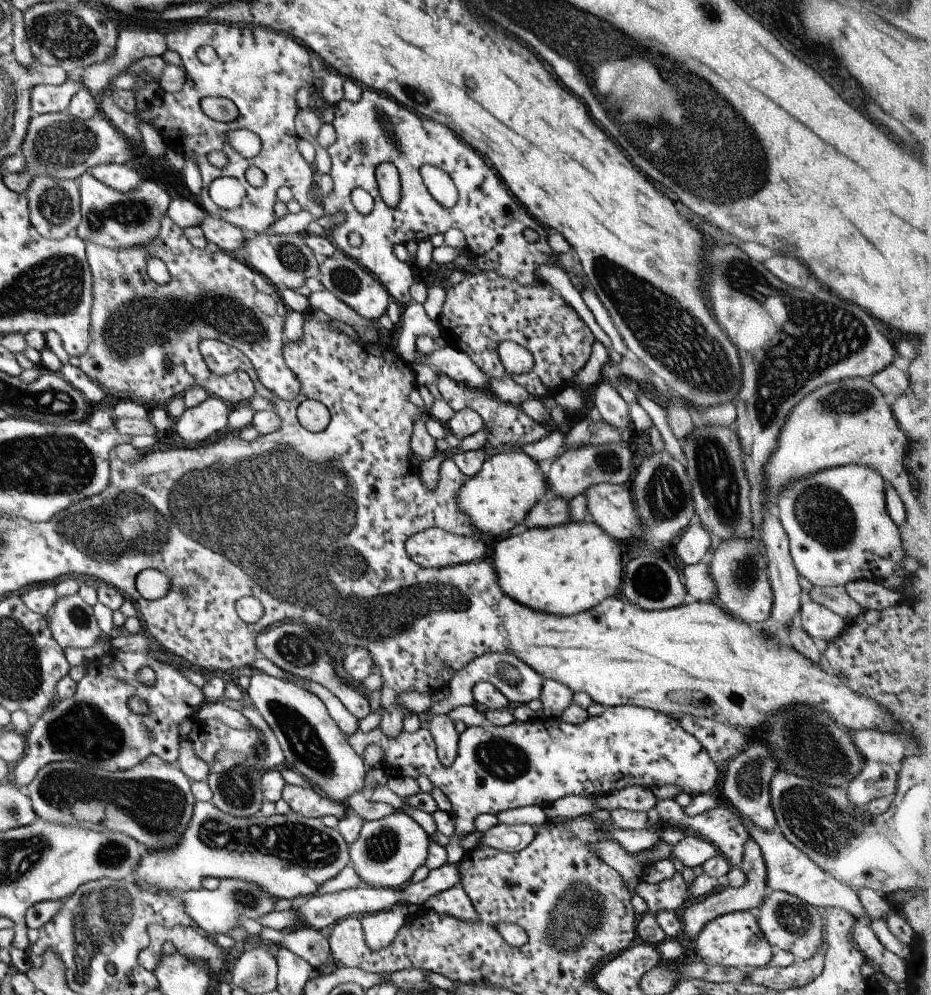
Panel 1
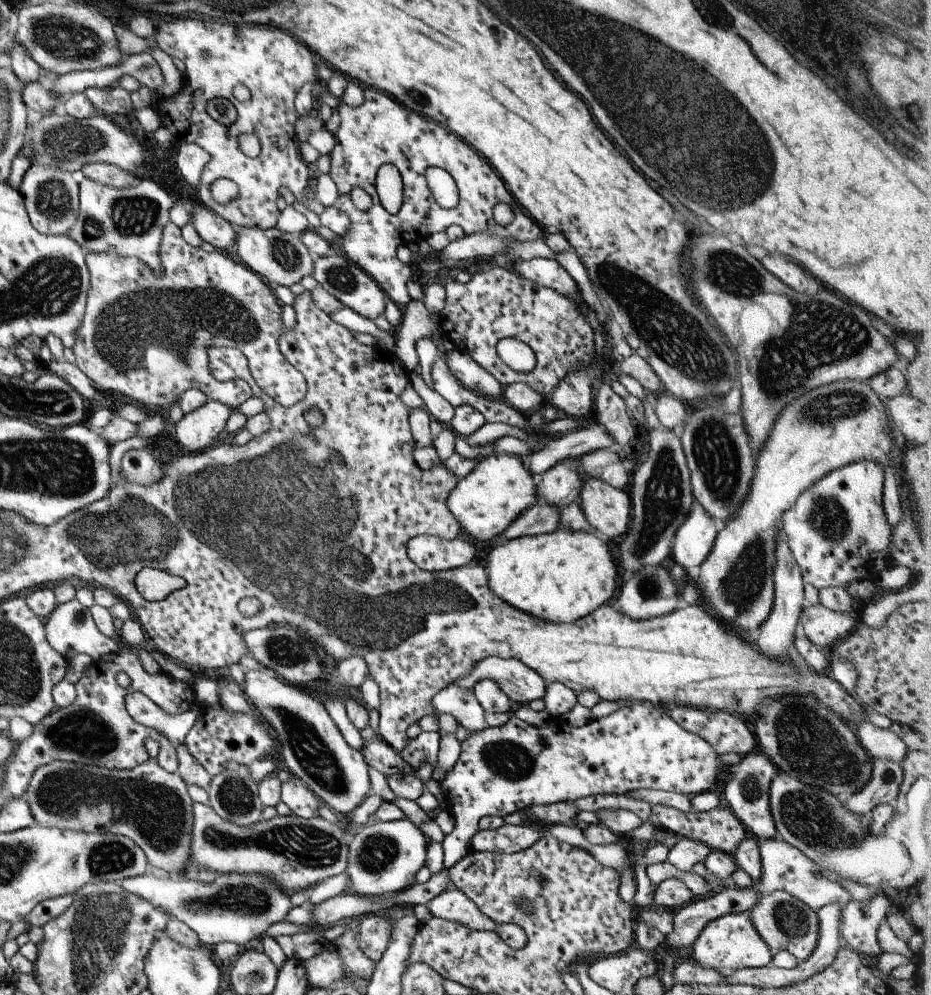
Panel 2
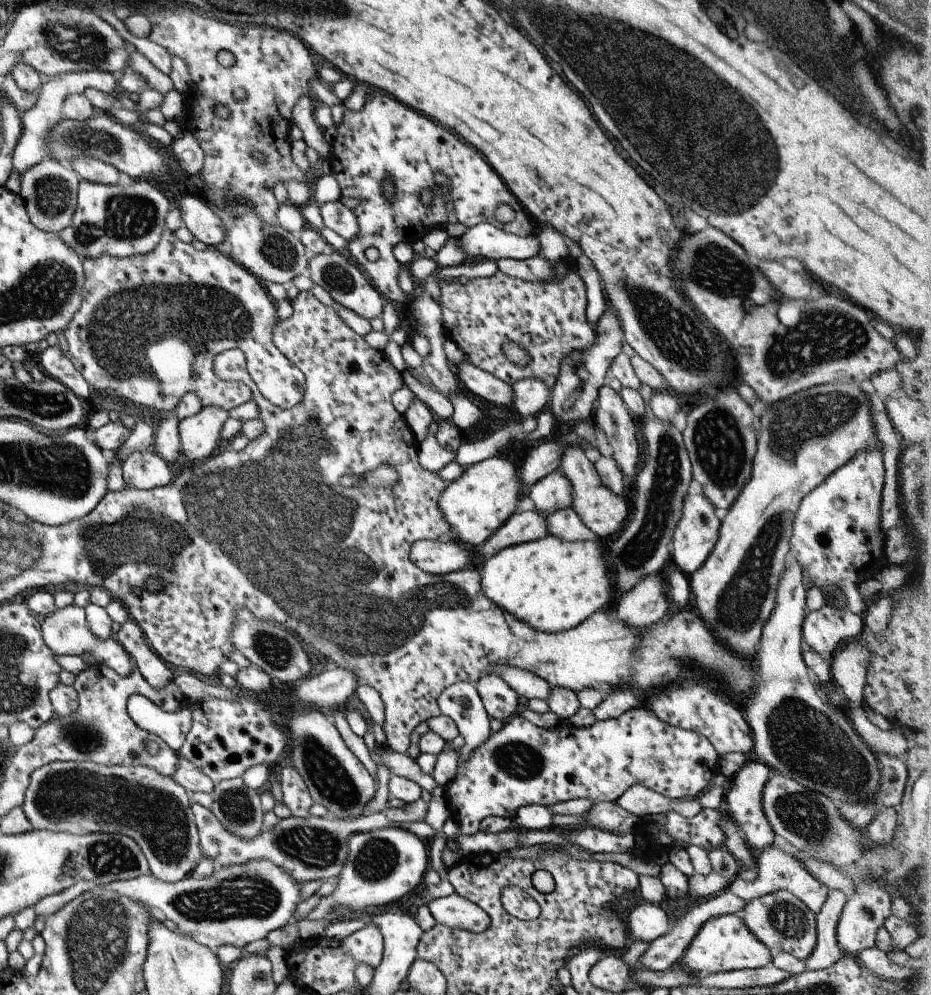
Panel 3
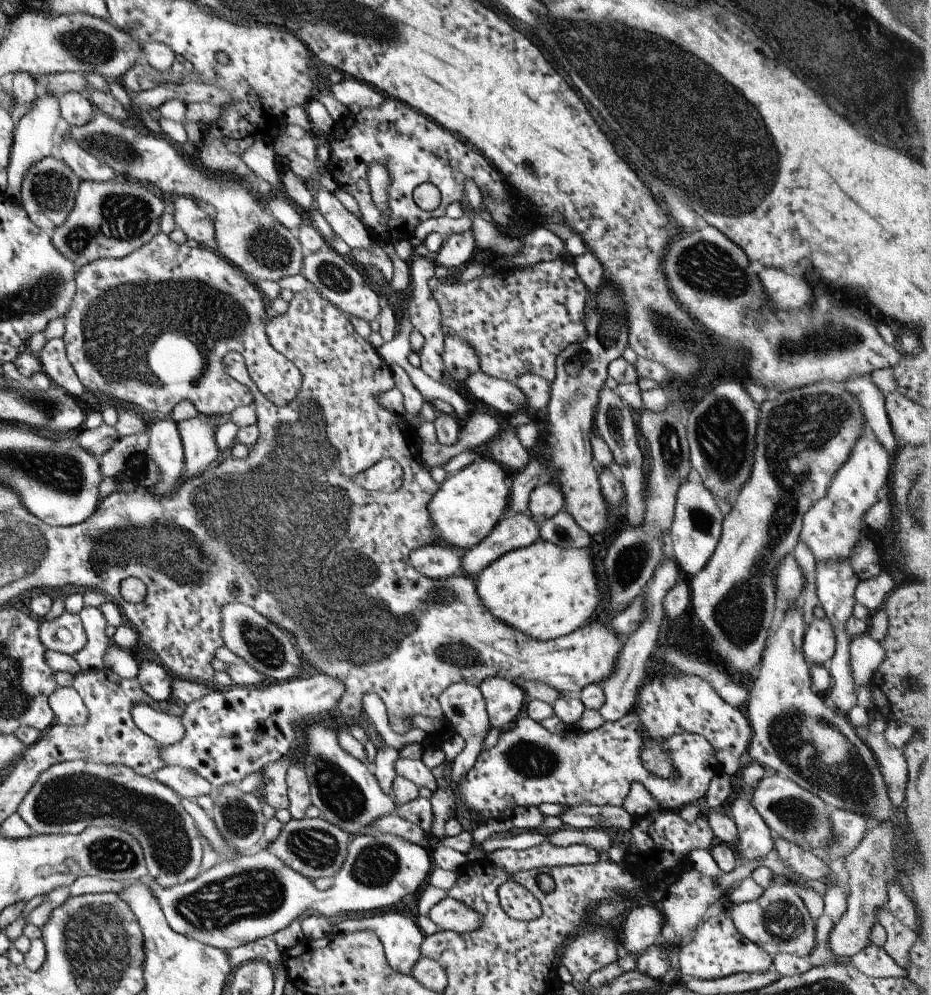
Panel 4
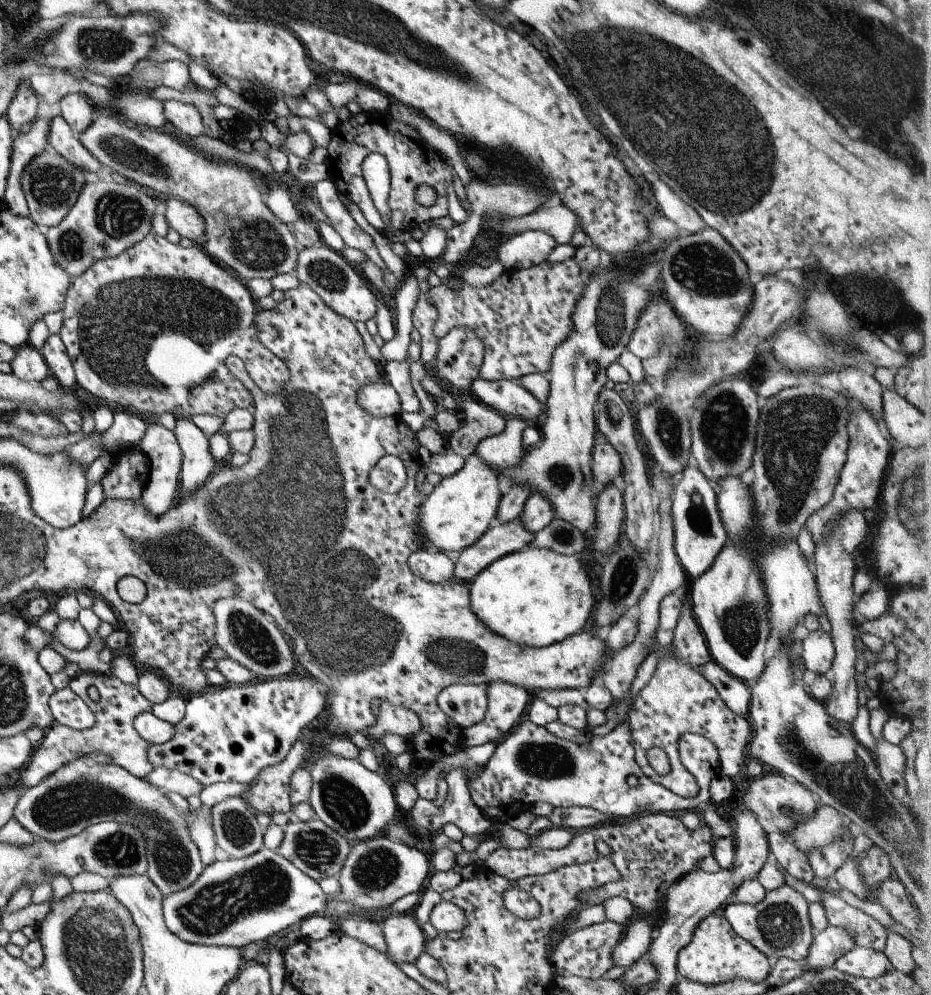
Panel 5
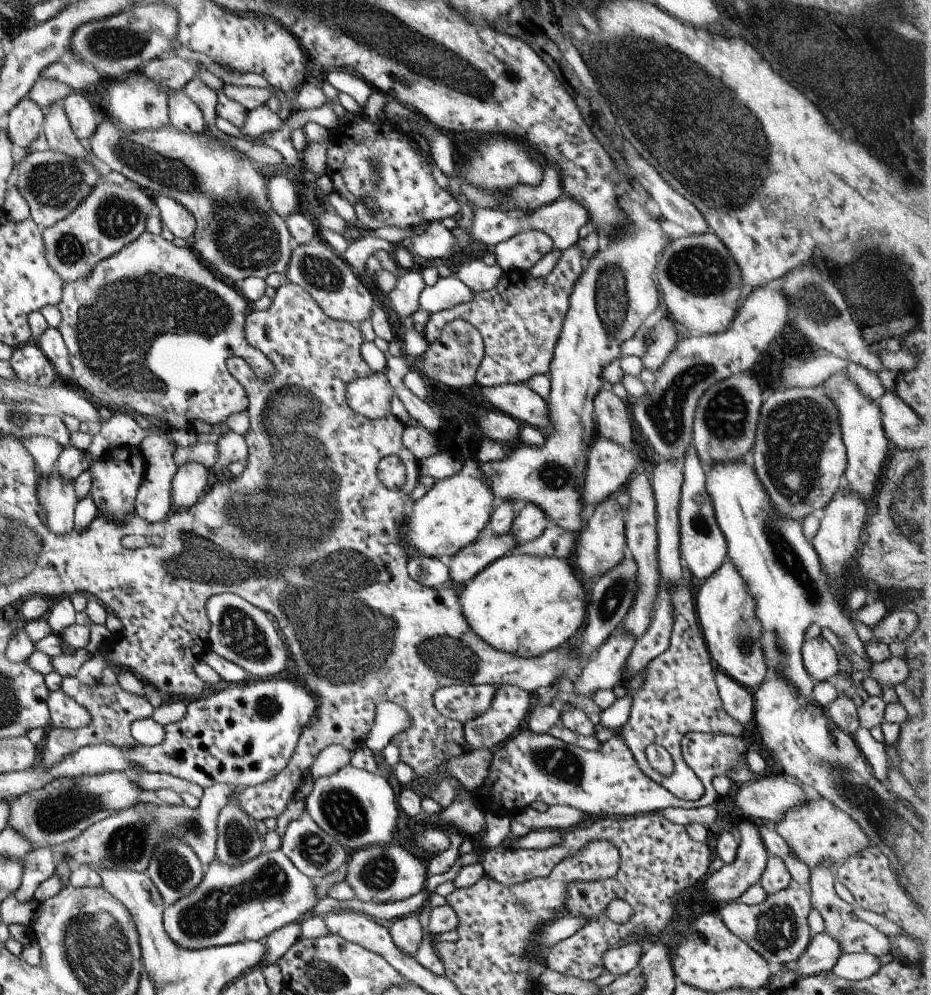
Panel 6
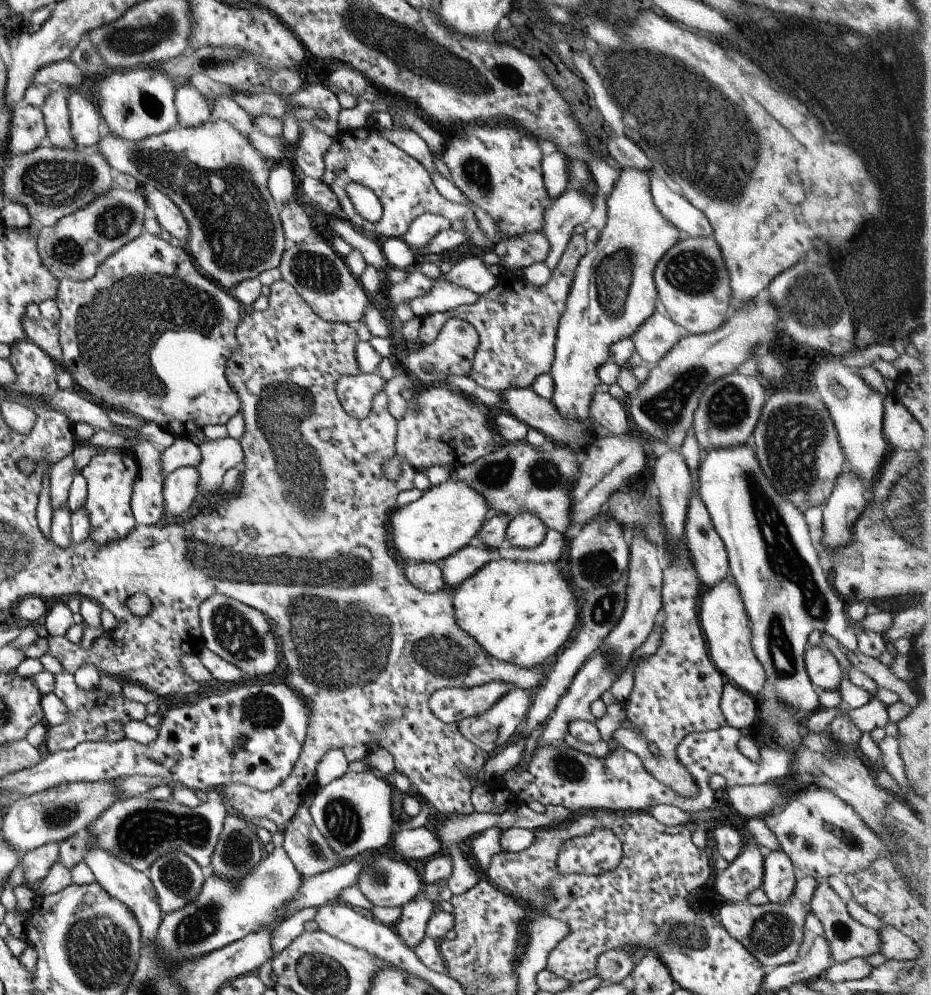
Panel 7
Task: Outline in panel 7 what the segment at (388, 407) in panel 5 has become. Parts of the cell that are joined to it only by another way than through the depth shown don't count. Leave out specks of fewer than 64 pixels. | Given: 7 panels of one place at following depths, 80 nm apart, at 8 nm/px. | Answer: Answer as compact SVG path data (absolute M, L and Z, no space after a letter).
M378 372L341 375L334 386L337 400L349 415L364 419L370 413L370 406L379 393L382 393L386 380Z

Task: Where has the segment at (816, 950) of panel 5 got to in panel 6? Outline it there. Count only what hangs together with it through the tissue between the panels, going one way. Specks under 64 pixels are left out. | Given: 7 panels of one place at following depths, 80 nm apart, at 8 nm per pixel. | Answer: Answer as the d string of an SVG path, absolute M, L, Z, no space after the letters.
M823 930L808 940L805 950L792 965L797 977L831 971L842 948Z

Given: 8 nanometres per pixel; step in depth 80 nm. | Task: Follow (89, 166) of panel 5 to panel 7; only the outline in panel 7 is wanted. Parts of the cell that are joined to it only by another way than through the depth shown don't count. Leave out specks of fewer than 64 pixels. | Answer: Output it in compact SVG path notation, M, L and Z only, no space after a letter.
M57 90L50 91L48 97L38 108L44 120L44 129L52 147L76 150L70 133L66 96Z

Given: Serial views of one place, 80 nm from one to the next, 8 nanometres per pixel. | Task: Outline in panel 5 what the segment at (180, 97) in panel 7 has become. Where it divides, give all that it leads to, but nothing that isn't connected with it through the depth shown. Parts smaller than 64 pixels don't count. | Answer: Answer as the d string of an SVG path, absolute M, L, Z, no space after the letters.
M166 100L162 104L163 114L167 121L191 138L203 134L202 120L198 110L190 104Z

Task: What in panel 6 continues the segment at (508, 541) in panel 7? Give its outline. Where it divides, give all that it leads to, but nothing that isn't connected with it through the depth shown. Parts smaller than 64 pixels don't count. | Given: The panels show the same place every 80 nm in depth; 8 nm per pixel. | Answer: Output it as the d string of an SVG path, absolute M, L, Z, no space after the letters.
M525 503L518 507L509 532L516 544L537 538L549 522L545 513L534 504Z

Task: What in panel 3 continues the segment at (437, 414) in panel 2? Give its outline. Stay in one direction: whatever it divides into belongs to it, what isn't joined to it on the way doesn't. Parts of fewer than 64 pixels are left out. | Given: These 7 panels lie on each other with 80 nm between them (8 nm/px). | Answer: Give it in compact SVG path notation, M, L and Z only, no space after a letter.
M406 368L400 373L403 384L426 406L436 421L450 420L452 404L445 395L442 395L439 391L432 390L431 387L425 384L421 384Z

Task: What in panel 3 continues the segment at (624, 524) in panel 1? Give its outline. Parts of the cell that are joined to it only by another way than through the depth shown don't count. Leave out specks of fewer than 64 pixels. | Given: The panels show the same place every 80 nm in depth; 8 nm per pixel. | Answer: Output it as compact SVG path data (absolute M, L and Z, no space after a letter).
M576 442L566 444L558 470L567 477L572 486L571 508L580 516L582 523L599 538L620 532L627 516L627 503L621 495L603 486L594 464L587 460Z

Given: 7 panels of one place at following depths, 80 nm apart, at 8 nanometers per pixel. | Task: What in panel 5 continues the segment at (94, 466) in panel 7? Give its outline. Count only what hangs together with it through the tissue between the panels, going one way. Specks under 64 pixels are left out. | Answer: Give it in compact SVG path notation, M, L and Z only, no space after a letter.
M123 446L112 455L112 467L103 475L100 485L105 499L136 499L140 496L143 484L150 470L142 450Z

